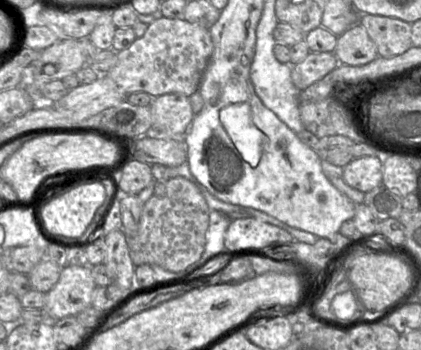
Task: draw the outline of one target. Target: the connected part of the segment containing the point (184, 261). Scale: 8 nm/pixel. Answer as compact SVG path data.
M184 177L165 183L163 195L153 195L144 203L137 235L127 239L135 266L156 264L171 272L181 272L196 263L206 245L210 208L200 190Z

